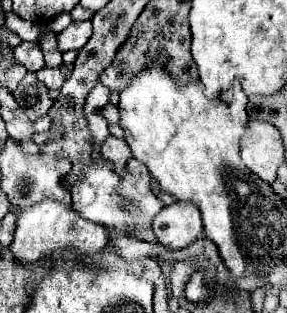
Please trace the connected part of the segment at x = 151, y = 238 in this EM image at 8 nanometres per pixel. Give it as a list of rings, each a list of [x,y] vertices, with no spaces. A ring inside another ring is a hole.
[[[131,159],[125,165],[125,173],[121,175],[119,195],[125,201],[137,205],[141,209],[141,213],[143,213],[143,223],[141,223],[141,229],[137,229],[137,237],[141,241],[159,245],[153,231],[151,231],[151,223],[153,223],[155,215],[163,209],[163,203],[151,193],[149,183],[151,183],[151,177],[147,173],[147,167],[141,161]]]

